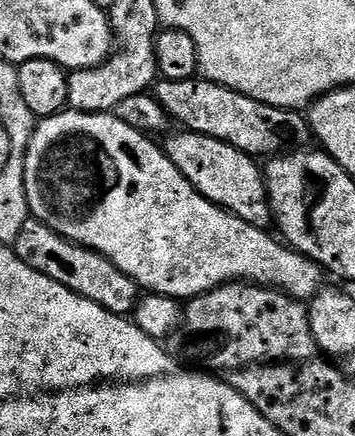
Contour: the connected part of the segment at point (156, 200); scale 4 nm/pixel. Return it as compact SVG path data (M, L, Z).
M65 110L53 116L43 117L37 123L34 134L30 138L30 146L24 155L26 202L28 203L31 219L50 226L50 230L54 230L59 236L66 238L70 242L80 244L84 248L92 248L98 254L110 258L110 262L114 262L114 266L118 266L118 270L122 270L122 274L129 276L136 285L148 294L170 296L174 300L187 302L194 296L200 296L204 292L220 287L221 284L247 282L249 284L259 284L266 288L275 288L301 302L311 301L312 297L320 291L325 283L326 276L320 265L303 256L302 253L297 252L295 248L288 247L275 235L272 237L271 231L250 226L250 222L242 222L242 218L238 218L232 212L227 212L226 209L219 208L217 204L210 202L176 169L174 162L170 162L170 158L164 153L163 147L159 143L155 144L152 140L155 139L149 138L137 128L126 126L126 122L122 122L116 115L106 112Z

